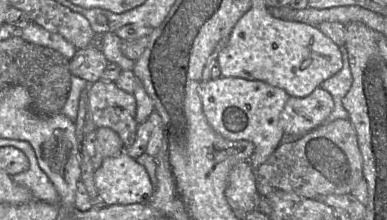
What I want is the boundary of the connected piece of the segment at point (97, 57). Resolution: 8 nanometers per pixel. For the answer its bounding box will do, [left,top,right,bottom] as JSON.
[69,44,108,84]

